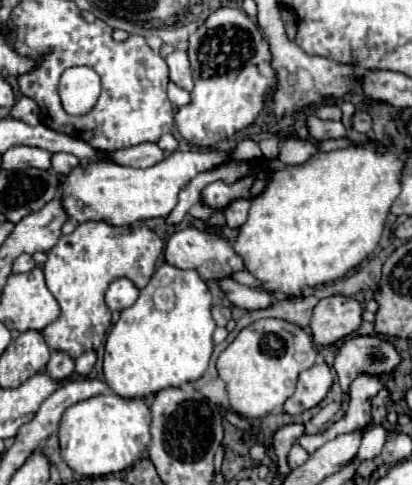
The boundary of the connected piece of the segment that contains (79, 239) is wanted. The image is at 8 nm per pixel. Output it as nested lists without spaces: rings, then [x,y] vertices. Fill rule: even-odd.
[[[84,222],[46,252],[44,278],[48,290],[60,304],[60,316],[40,334],[52,350],[68,352],[72,358],[94,350],[106,338],[112,316],[104,316],[104,292],[116,278],[130,278],[144,288],[154,274],[154,264],[162,254],[162,240],[148,228],[114,228],[106,222]]]

